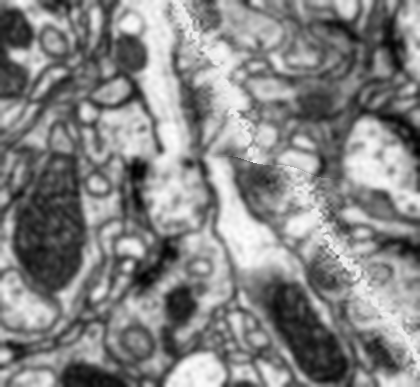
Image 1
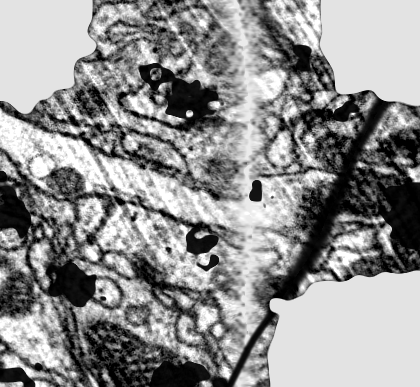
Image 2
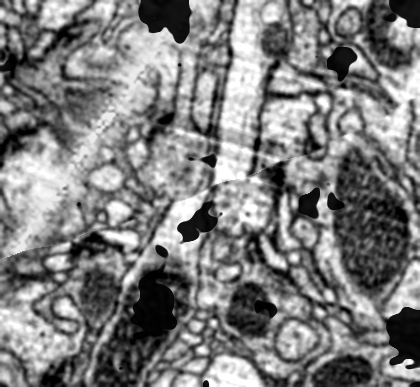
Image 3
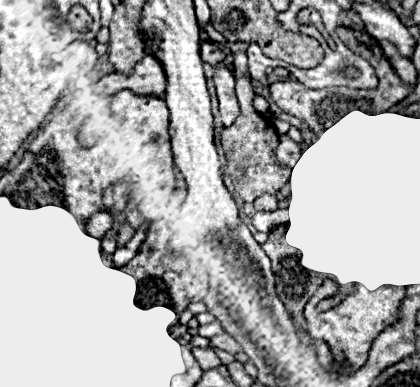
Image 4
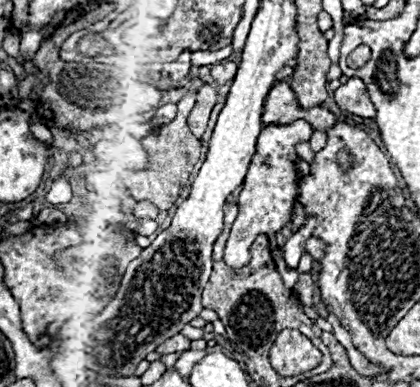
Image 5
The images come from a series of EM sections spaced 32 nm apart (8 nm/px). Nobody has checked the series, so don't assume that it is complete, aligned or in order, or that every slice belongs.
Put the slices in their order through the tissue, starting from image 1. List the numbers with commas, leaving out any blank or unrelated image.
1, 2, 3, 4, 5

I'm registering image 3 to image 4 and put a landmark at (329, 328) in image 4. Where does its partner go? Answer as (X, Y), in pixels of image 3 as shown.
(62, 347)

